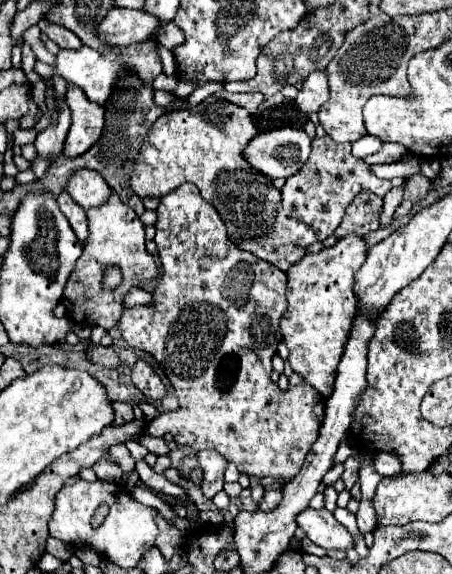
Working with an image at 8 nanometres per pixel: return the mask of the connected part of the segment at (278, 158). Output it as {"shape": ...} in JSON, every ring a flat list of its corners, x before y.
{"shape":[[277,128,257,134,245,146,247,162,267,178,289,178,307,162,311,138,303,130]]}

